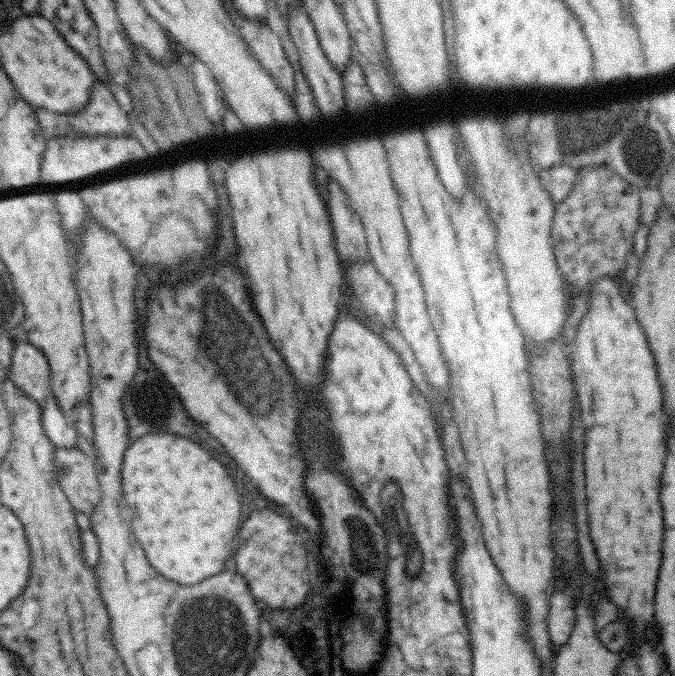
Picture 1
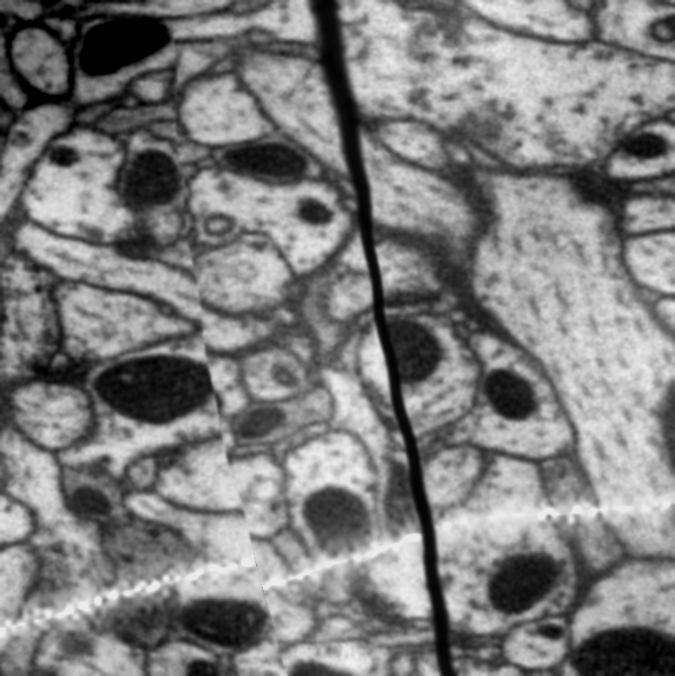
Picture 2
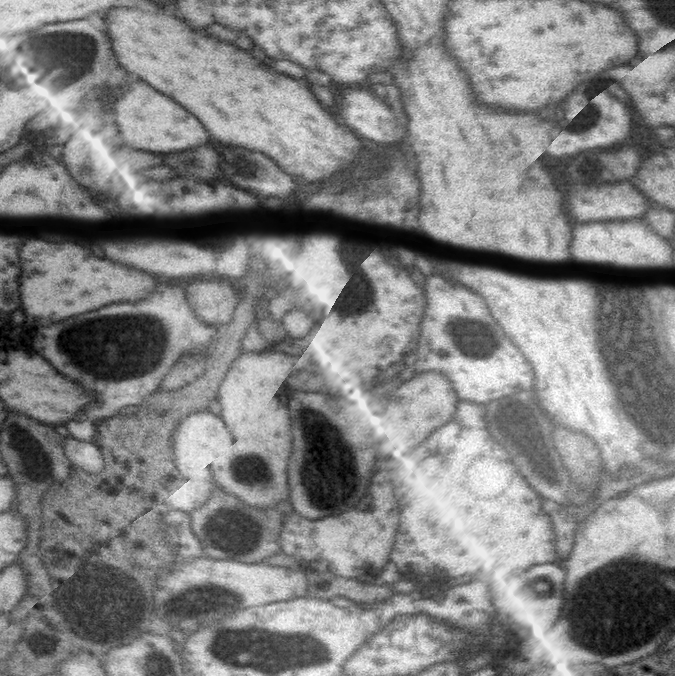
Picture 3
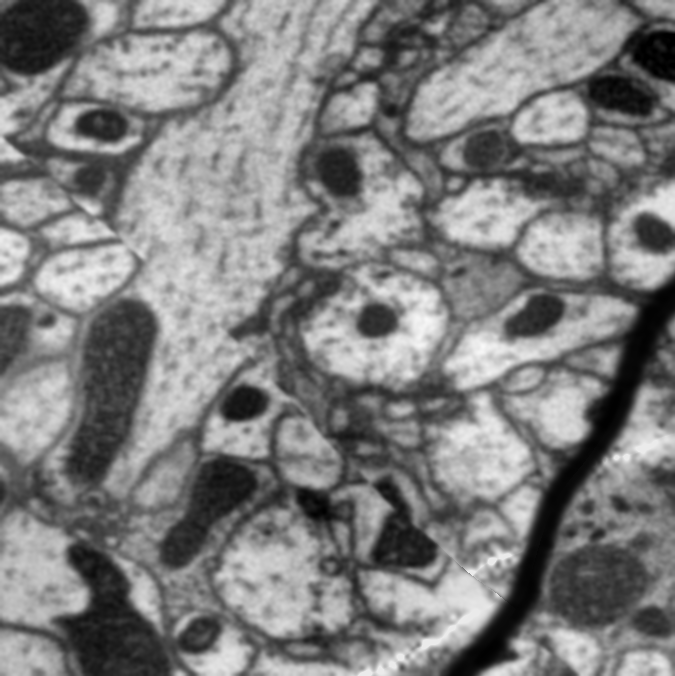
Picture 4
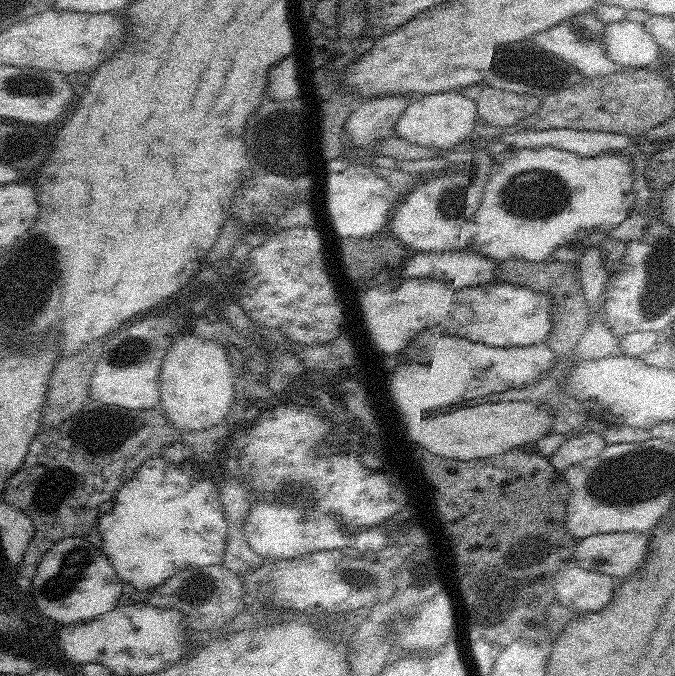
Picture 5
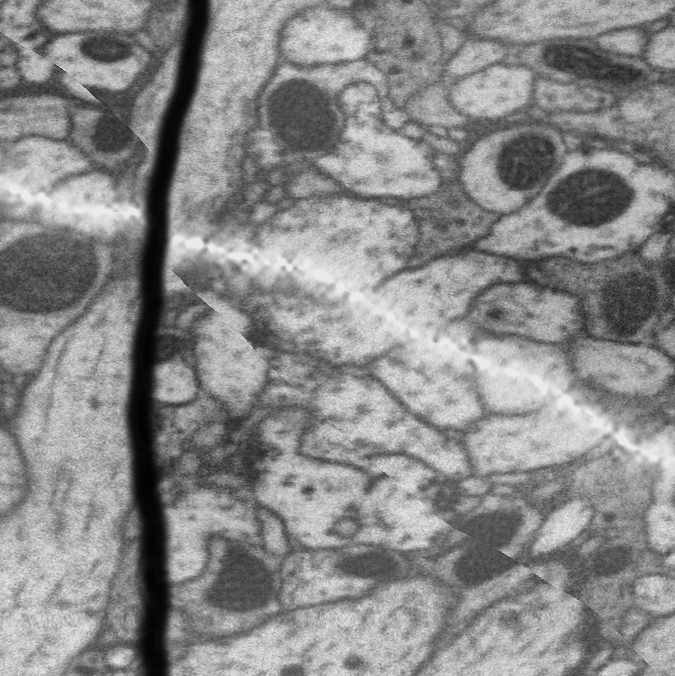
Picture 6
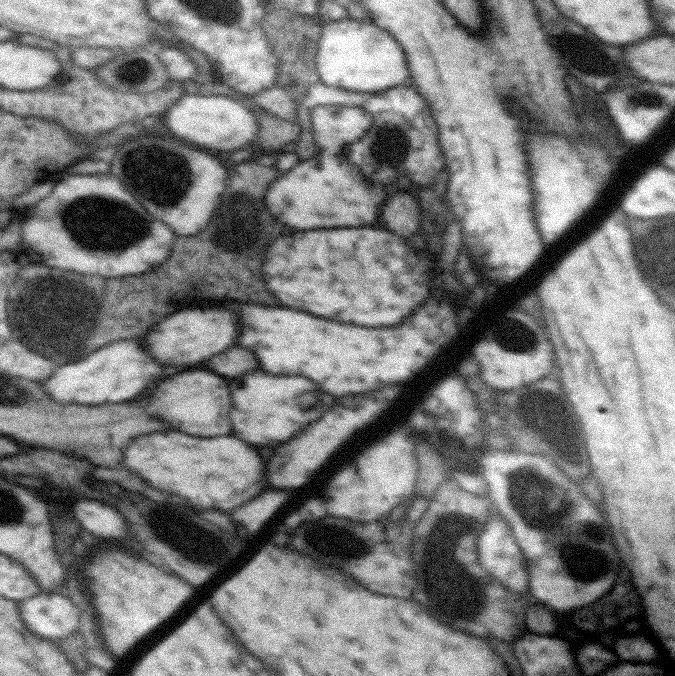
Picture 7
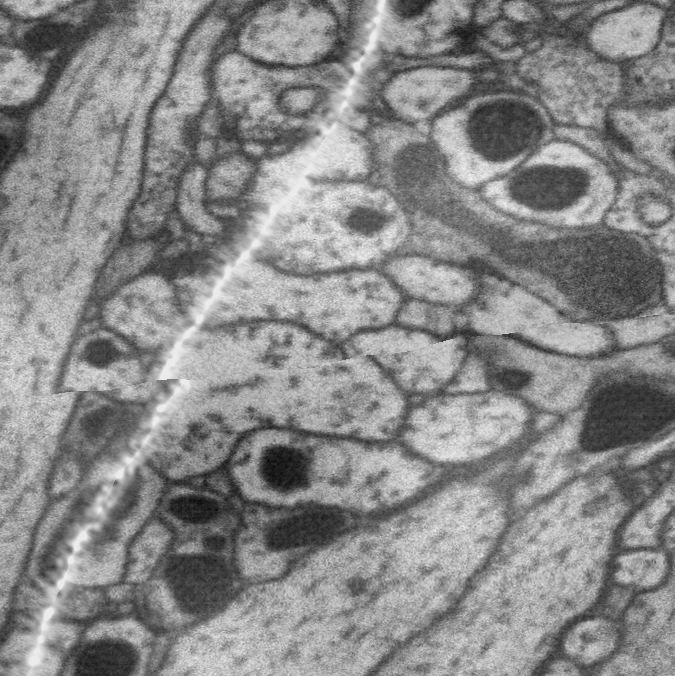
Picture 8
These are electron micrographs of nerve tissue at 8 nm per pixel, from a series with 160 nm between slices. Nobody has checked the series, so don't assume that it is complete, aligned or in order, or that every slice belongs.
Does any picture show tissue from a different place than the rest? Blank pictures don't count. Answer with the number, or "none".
1

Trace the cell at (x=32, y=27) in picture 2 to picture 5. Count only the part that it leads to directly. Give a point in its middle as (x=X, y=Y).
(x=628, y=43)

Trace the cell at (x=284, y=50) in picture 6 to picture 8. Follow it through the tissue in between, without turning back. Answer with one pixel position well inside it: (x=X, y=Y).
(x=298, y=30)

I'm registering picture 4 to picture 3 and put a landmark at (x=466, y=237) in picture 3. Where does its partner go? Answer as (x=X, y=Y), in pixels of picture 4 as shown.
(x=230, y=223)

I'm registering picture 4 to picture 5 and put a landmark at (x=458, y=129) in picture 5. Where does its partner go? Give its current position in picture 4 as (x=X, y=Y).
(x=560, y=132)

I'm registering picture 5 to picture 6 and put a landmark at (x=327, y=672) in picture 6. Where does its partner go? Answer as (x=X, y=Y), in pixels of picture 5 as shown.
(x=278, y=673)

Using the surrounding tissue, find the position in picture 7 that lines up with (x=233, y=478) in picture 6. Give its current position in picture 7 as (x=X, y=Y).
(x=429, y=457)

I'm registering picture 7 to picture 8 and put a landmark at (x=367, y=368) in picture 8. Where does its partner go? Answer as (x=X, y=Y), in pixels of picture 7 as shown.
(x=331, y=418)

